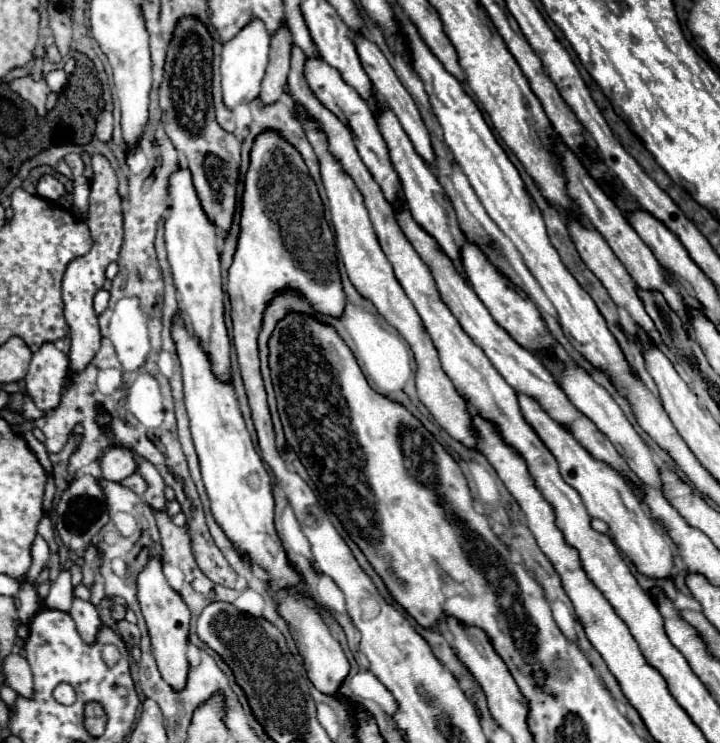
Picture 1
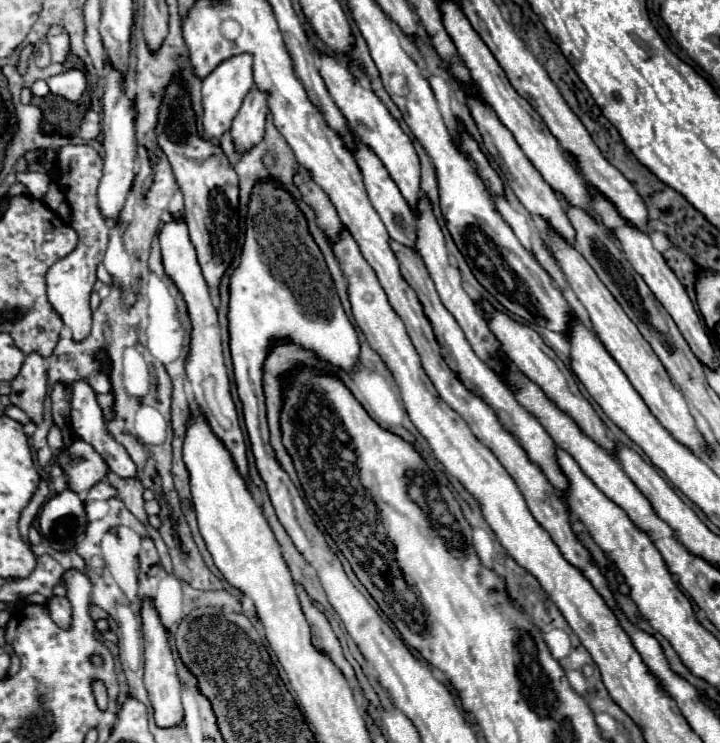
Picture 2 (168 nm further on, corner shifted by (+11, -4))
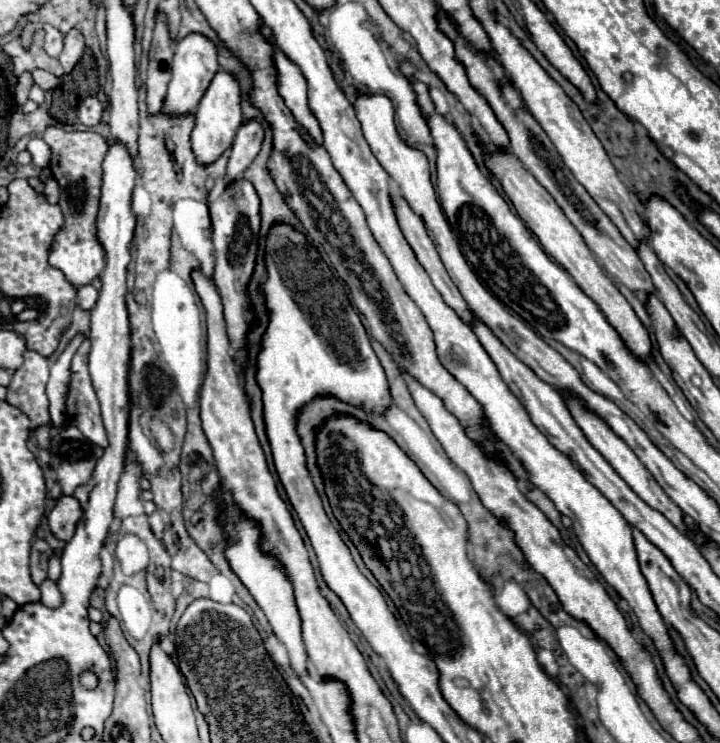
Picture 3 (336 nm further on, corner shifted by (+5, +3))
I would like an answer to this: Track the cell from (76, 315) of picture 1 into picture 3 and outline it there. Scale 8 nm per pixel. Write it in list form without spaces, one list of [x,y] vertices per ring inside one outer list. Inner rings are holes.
[[[50,126],[44,132],[44,140],[52,148],[50,170],[54,180],[60,184],[60,208],[64,214],[64,230],[56,236],[50,264],[64,272],[66,280],[74,288],[82,288],[92,284],[106,268],[106,252],[96,236],[96,214],[100,202],[100,186],[102,186],[102,160],[108,150],[108,140],[100,134],[86,132],[66,132],[58,126]]]

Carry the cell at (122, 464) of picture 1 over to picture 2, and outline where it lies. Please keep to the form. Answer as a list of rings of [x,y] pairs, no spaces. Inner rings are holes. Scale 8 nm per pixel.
[[[74,439],[72,445],[62,447],[56,453],[56,463],[62,467],[68,479],[68,489],[76,491],[80,497],[84,497],[90,487],[108,473],[104,459],[94,451],[92,445],[84,443],[82,439]]]

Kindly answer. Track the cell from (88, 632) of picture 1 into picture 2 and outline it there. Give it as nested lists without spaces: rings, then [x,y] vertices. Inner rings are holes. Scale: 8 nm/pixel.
[[[52,595],[52,597],[46,601],[46,607],[48,607],[48,613],[50,613],[52,621],[54,621],[58,627],[62,627],[62,629],[68,629],[68,627],[70,627],[72,607],[70,607],[70,603],[68,603],[66,597],[56,597],[56,595]]]

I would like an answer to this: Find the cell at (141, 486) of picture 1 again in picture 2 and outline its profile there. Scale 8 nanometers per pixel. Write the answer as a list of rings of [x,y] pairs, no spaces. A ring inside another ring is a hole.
[[[100,481],[100,483],[96,483],[90,491],[88,491],[88,495],[86,495],[86,503],[88,501],[96,501],[96,499],[110,499],[110,497],[114,497],[116,495],[116,489],[110,485],[110,483],[104,483],[104,481]]]

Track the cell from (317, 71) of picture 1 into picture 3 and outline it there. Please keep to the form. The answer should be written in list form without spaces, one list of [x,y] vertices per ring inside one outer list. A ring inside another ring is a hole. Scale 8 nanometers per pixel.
[[[392,196],[392,206],[394,206],[394,214],[396,214],[396,220],[400,224],[400,230],[404,234],[404,238],[408,240],[408,244],[412,246],[418,262],[424,266],[424,270],[428,272],[428,276],[432,278],[434,286],[438,288],[438,292],[442,294],[442,298],[446,300],[446,304],[450,308],[456,310],[456,314],[466,322],[470,324],[472,320],[472,314],[466,306],[466,302],[462,300],[462,294],[458,292],[458,288],[454,286],[454,282],[450,280],[430,236],[426,234],[426,228],[422,224],[422,218],[418,214],[414,214],[414,210],[410,208],[410,204],[402,198],[402,196]]]

